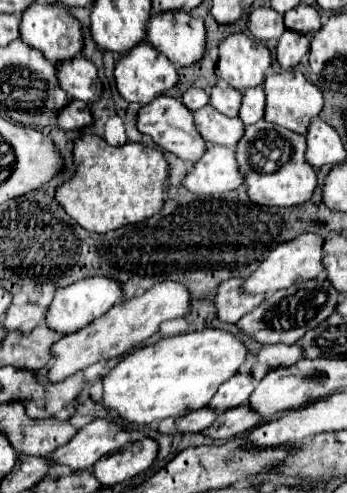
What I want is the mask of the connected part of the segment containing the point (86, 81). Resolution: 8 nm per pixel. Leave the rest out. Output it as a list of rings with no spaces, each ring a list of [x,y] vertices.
[[[83,56],[61,62],[57,66],[57,78],[61,88],[75,100],[91,104],[97,102],[103,94],[103,84],[99,82],[95,64]]]

